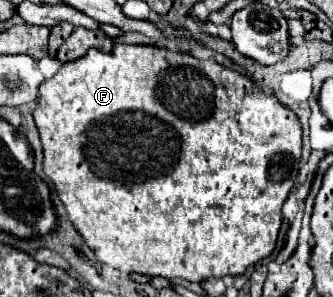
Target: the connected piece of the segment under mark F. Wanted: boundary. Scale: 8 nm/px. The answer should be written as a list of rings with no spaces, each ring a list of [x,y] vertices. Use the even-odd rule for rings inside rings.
[[[116,43],[110,53],[90,49],[84,57],[62,65],[52,79],[46,79],[38,91],[34,121],[44,149],[44,163],[42,163],[44,173],[52,179],[56,193],[64,203],[74,229],[82,235],[82,239],[94,251],[100,263],[120,269],[124,273],[202,281],[212,275],[214,277],[242,275],[250,265],[256,265],[264,257],[270,257],[270,253],[274,251],[282,223],[280,211],[298,177],[298,165],[302,155],[302,123],[288,105],[278,101],[274,95],[266,95],[254,81],[250,81],[242,73],[222,67],[216,61],[196,59],[188,53],[176,53],[154,45]],[[176,137],[178,137],[178,153],[174,155]]]

